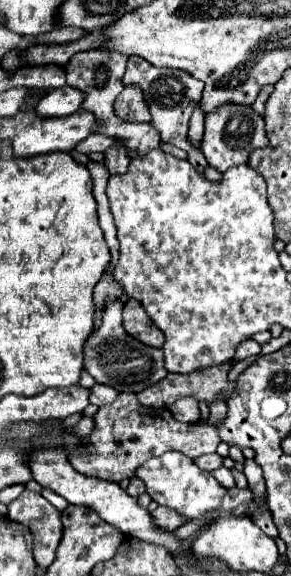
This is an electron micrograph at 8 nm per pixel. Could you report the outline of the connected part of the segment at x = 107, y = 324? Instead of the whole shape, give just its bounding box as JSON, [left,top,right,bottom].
[85,299,167,393]

